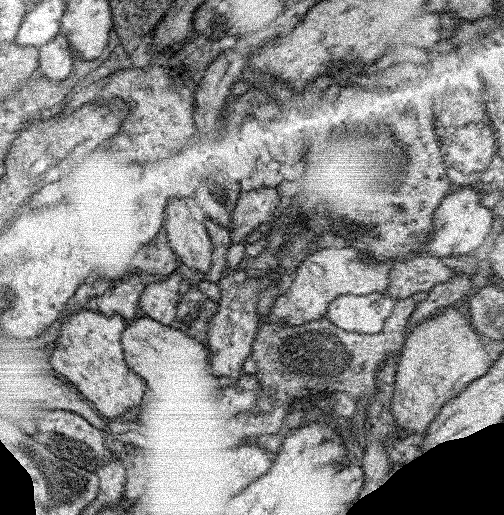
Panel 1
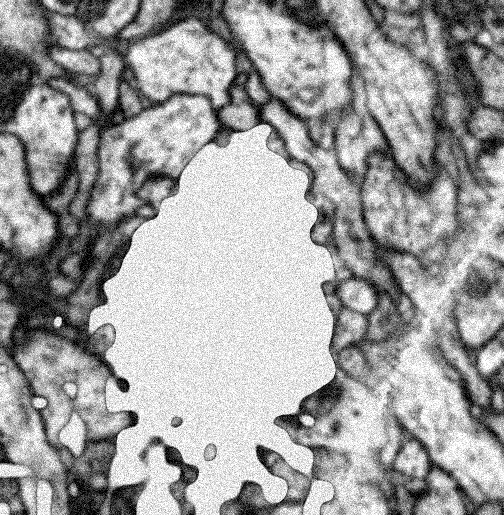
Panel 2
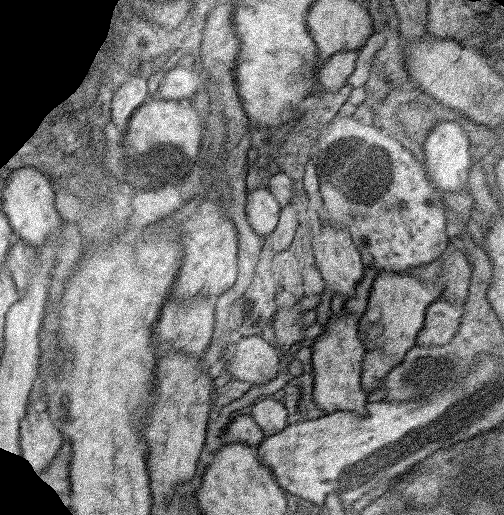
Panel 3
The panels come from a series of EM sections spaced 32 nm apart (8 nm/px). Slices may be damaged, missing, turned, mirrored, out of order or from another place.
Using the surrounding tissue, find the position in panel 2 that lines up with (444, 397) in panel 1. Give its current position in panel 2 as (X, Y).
(34, 386)

